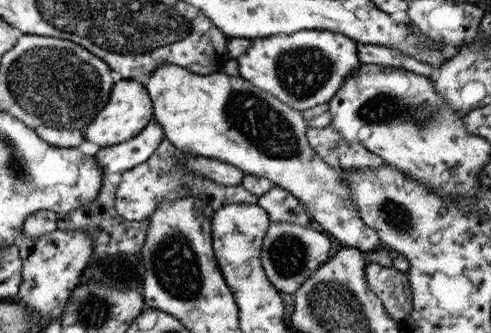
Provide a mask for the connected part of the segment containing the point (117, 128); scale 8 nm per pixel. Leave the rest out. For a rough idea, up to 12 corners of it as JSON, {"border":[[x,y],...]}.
{"border":[[135,79],[113,83],[105,106],[83,127],[107,148],[133,138],[151,118]]}

